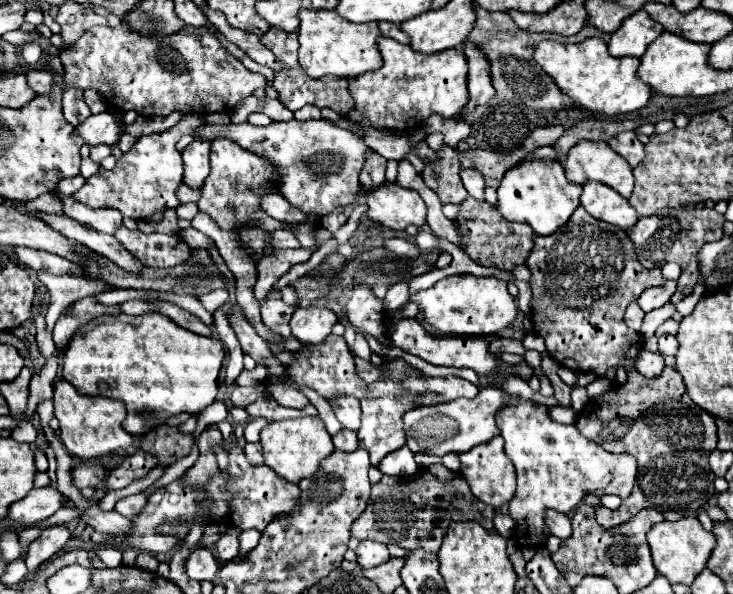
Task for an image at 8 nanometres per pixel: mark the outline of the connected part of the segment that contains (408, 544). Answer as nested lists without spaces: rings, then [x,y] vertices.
[[[420,470],[420,474],[416,474],[414,478],[382,476],[382,480],[372,486],[368,508],[360,514],[358,520],[354,520],[352,536],[360,540],[376,540],[382,544],[400,544],[408,552],[416,548],[424,548],[426,552],[438,552],[448,524],[454,518],[468,520],[468,514],[474,512],[474,502],[476,498],[464,478],[456,478],[444,484],[426,470]]]

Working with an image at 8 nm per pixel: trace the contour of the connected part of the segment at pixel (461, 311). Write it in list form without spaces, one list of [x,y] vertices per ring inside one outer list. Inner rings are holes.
[[[456,274],[436,282],[428,290],[420,290],[410,296],[424,316],[424,326],[434,334],[454,336],[488,336],[510,326],[518,314],[516,298],[506,290],[506,282],[494,276],[472,276]]]

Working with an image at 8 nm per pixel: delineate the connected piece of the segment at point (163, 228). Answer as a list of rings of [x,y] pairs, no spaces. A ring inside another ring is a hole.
[[[166,210],[164,212],[164,218],[154,224],[154,232],[162,232],[162,234],[178,234],[180,228],[178,228],[178,216],[176,216],[176,210]]]

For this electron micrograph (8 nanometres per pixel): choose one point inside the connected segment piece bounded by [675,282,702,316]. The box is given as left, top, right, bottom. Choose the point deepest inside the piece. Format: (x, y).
(686, 306)

